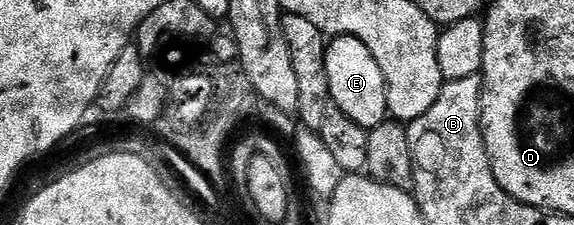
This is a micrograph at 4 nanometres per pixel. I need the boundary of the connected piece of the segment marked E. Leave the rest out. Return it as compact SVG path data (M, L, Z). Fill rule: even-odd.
M337 36L329 43L326 50L326 78L330 78L333 105L340 108L346 118L358 122L358 126L371 130L389 119L388 91L382 70L378 70L374 54L370 54L370 50L366 50L358 38Z

